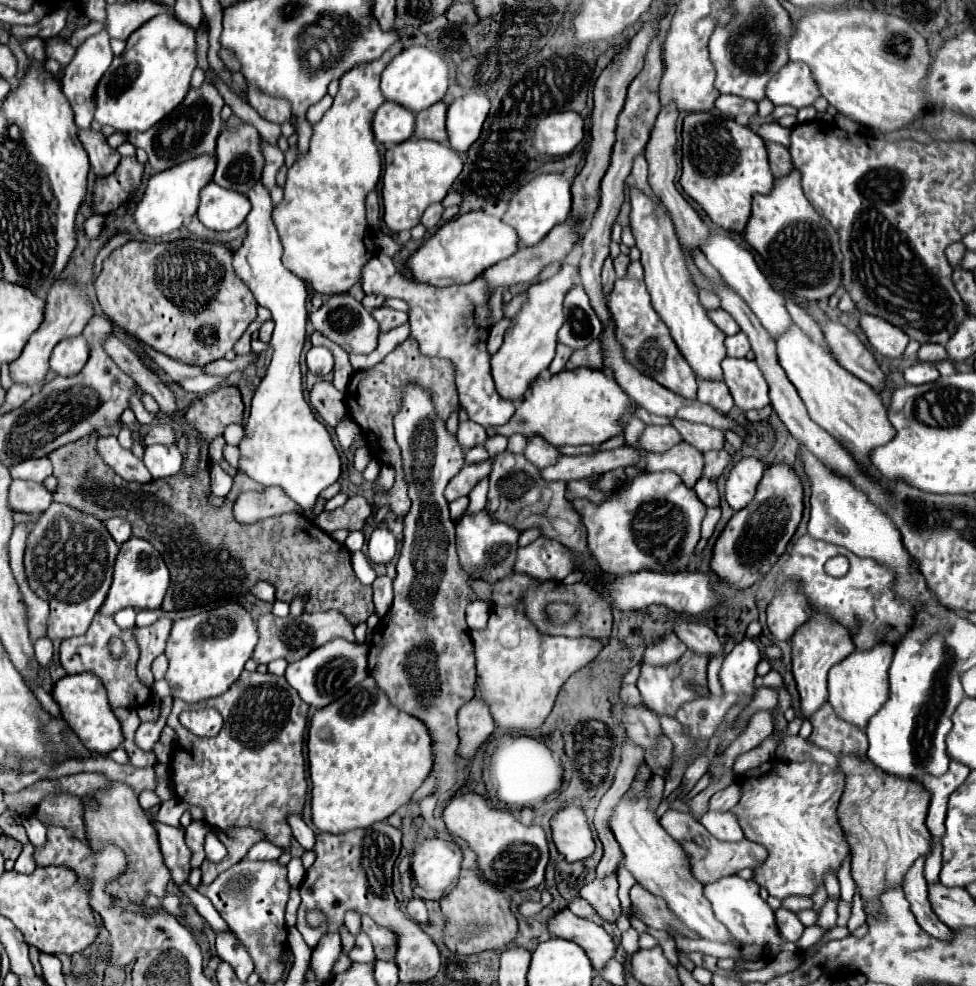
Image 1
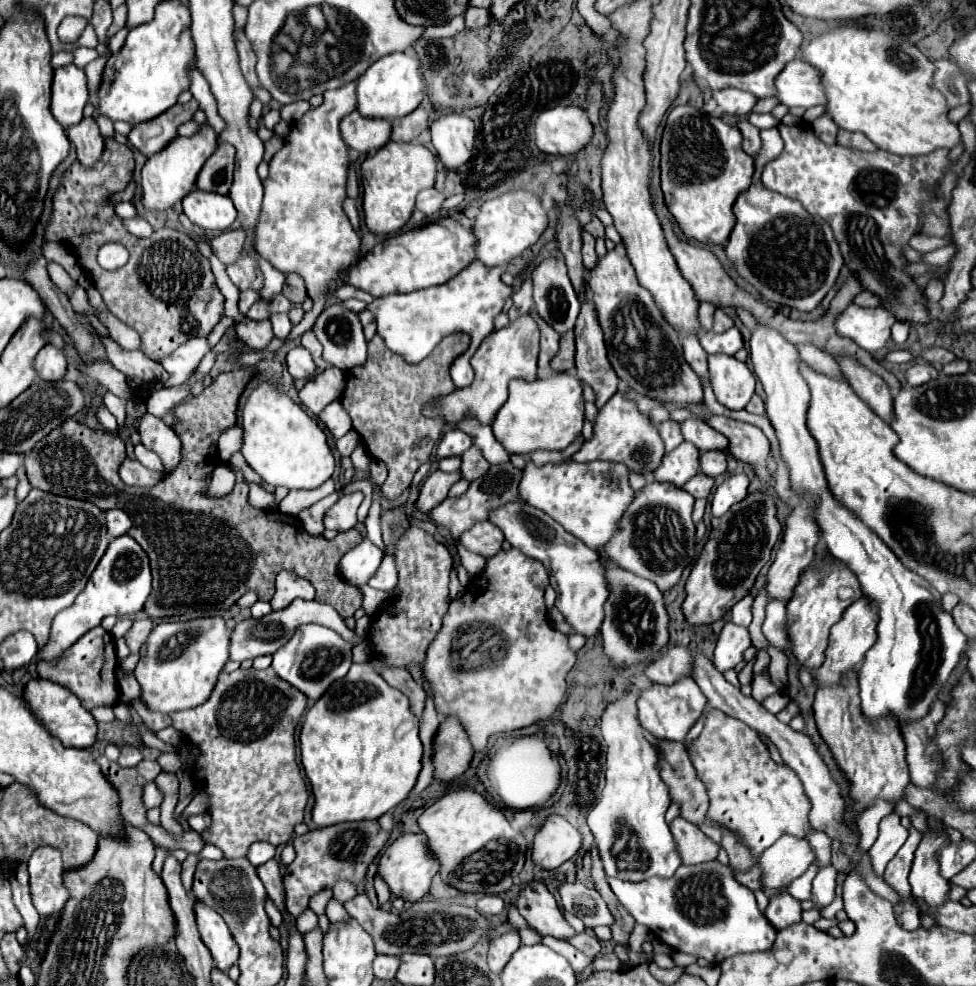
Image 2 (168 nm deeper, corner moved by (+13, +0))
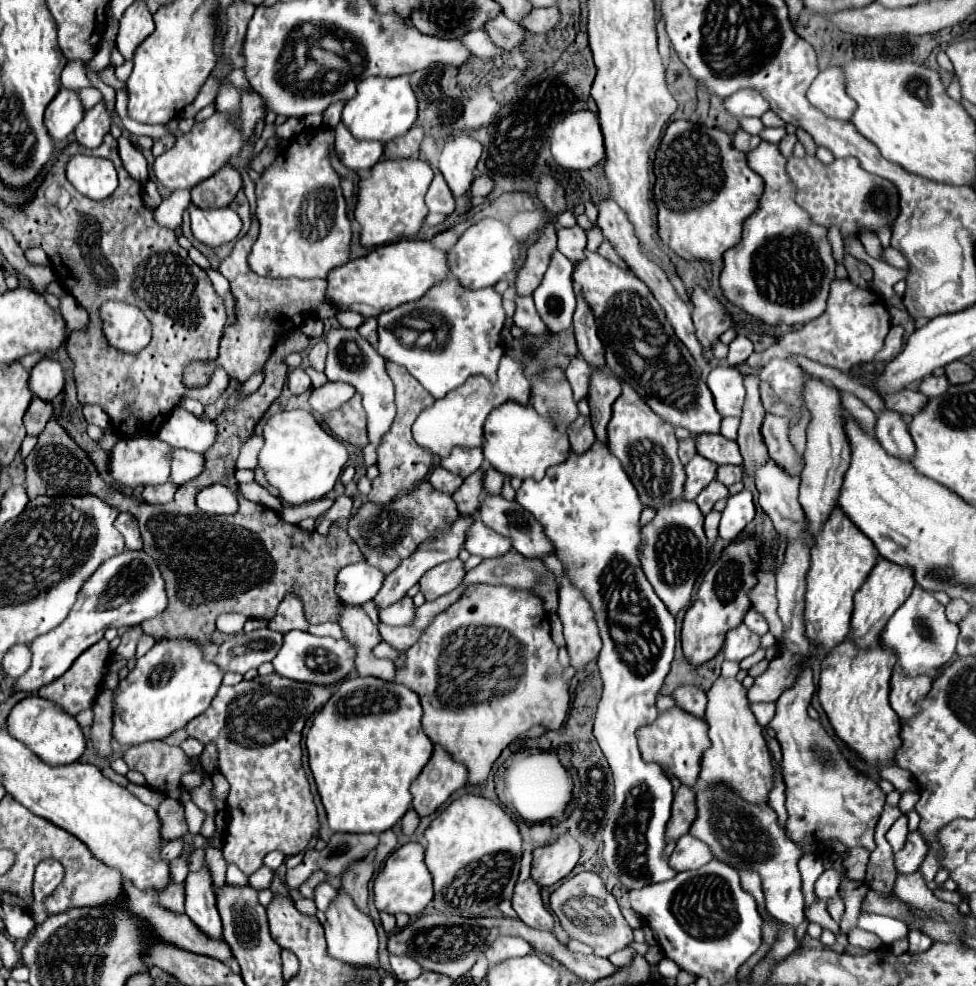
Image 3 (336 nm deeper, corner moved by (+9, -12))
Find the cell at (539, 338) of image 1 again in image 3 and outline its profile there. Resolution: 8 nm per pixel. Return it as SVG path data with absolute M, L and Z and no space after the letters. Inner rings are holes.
M505 354L499 364L497 382L489 382L485 376L471 376L463 386L449 392L445 398L435 400L433 406L425 408L415 424L413 438L423 448L431 450L435 456L445 458L453 446L481 446L483 444L483 424L491 410L501 406L507 400L517 400L519 404L529 404L531 398L531 382L525 376L525 364L511 354Z

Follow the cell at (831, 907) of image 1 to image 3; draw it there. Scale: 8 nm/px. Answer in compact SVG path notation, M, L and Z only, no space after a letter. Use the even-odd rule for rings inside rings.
M825 870L825 872L819 876L819 880L815 882L815 894L817 894L817 898L823 900L823 902L829 902L829 900L837 894L839 880L841 880L839 872L835 872L835 870Z

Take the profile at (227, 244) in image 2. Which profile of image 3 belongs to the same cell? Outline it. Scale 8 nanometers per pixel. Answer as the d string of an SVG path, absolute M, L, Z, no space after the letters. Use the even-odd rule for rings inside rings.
M253 220L249 232L235 244L233 252L221 260L219 272L231 282L231 292L235 296L235 312L237 312L237 322L231 324L223 338L221 338L221 348L219 348L219 358L215 364L199 364L193 362L185 370L185 384L187 386L201 386L209 380L211 372L215 366L221 366L229 378L237 382L245 382L253 372L263 368L267 362L277 338L289 330L297 328L303 324L303 320L309 316L305 312L313 312L317 304L325 298L327 292L327 280L299 280L299 278L261 278L255 274L249 264L247 256L251 252L251 246L257 238L259 224Z

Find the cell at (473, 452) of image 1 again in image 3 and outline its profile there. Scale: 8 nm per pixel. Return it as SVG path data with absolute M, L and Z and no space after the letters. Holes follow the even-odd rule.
M437 466L437 468L433 468L433 472L431 472L431 476L429 476L429 482L431 482L437 490L447 492L447 494L453 494L453 492L461 486L463 478L451 474L449 470L445 470L445 468L441 468L441 466Z

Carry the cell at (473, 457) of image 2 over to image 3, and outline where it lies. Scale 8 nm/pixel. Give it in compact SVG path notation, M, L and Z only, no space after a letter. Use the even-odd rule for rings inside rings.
M487 466L485 468L485 476L483 476L483 488L487 494L499 494L503 486L503 474L497 472L495 468Z

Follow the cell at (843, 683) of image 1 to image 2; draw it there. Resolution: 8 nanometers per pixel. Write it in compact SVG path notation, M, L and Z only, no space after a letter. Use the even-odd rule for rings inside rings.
M861 596L861 600L855 600L845 610L845 616L831 628L829 648L825 652L827 658L825 658L823 666L817 668L817 672L815 672L817 682L819 684L837 684L845 670L857 670L863 662L863 656L867 654L867 650L873 646L873 642L877 638L875 626L877 626L877 612L873 612L873 608L869 608L869 604L865 604L865 596Z

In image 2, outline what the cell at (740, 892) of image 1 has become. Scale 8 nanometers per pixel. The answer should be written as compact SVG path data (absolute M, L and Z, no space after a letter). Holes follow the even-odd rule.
M719 860L697 866L681 864L669 880L649 878L637 884L609 878L609 886L637 924L645 924L673 950L701 956L711 964L745 952L765 952L775 942L777 932L759 912L753 892L737 884L731 866Z

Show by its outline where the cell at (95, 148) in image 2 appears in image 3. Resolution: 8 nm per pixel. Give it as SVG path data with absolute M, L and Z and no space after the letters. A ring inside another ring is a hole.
M99 102L95 108L85 110L83 122L75 128L75 140L85 148L95 150L101 146L103 136L109 132L109 126L111 126L111 120L109 120L105 102Z

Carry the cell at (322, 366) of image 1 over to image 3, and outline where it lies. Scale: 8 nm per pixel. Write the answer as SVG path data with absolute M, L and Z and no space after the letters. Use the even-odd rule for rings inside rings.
M295 368L295 370L291 370L287 386L289 386L291 394L303 394L303 392L307 392L307 390L311 388L311 378L309 378L309 374L305 372L305 368Z

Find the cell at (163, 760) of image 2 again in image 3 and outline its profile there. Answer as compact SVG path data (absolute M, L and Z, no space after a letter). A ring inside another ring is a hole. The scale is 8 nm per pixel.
M194 771L187 773L182 777L181 786L185 789L190 790L197 786L200 786L202 781L203 781L203 774L198 771Z

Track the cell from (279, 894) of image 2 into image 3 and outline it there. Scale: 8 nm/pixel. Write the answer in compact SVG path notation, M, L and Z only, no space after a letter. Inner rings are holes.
M263 866L249 878L249 884L251 884L255 890L271 888L271 882L273 882L273 872L271 872L269 868L263 868Z

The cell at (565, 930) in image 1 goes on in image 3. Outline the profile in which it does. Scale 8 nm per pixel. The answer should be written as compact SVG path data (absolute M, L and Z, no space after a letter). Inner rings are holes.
M531 878L523 884L517 884L515 894L511 898L513 910L517 916L531 928L541 928L541 930L553 930L553 916L551 912L543 906L539 886Z

